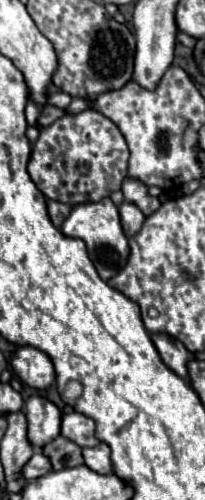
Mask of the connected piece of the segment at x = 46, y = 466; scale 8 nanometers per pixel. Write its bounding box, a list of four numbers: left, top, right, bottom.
[21,455,51,481]

